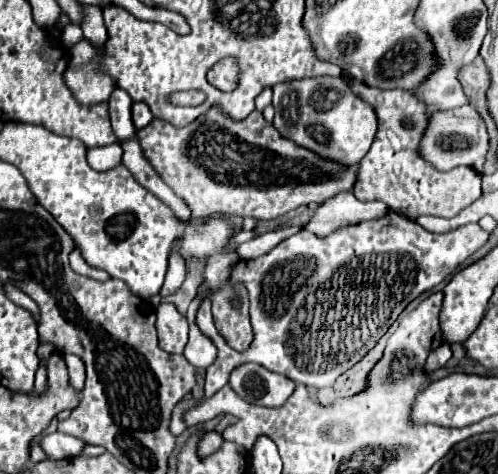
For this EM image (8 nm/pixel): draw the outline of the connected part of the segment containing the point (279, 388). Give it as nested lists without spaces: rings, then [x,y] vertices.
[[[244,363],[230,373],[228,383],[244,401],[262,407],[280,407],[294,391],[296,383],[280,373],[272,373],[256,363]]]

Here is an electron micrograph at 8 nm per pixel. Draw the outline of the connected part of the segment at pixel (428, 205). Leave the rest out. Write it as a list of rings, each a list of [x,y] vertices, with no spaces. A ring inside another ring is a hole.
[[[350,81],[350,89],[362,101],[372,105],[378,115],[376,139],[366,157],[360,161],[358,179],[354,185],[354,195],[360,201],[382,201],[390,209],[402,211],[416,219],[420,215],[454,217],[458,215],[458,211],[466,209],[472,203],[472,199],[478,199],[482,195],[482,175],[473,168],[460,166],[448,173],[442,173],[420,157],[418,141],[426,129],[428,113],[426,105],[418,101],[412,91],[382,91],[358,81]],[[414,115],[416,125],[420,125],[418,135],[414,135]],[[404,123],[410,123],[410,127],[406,127]]]

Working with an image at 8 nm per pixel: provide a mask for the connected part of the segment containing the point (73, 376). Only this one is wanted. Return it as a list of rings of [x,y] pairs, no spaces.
[[[64,355],[64,361],[66,361],[66,367],[68,367],[70,385],[76,393],[80,393],[82,387],[84,387],[84,363],[76,355]]]

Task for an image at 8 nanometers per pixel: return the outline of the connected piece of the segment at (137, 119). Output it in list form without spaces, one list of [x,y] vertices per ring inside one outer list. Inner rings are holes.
[[[134,103],[132,105],[132,121],[134,121],[136,129],[142,129],[152,121],[152,113],[146,103]]]

